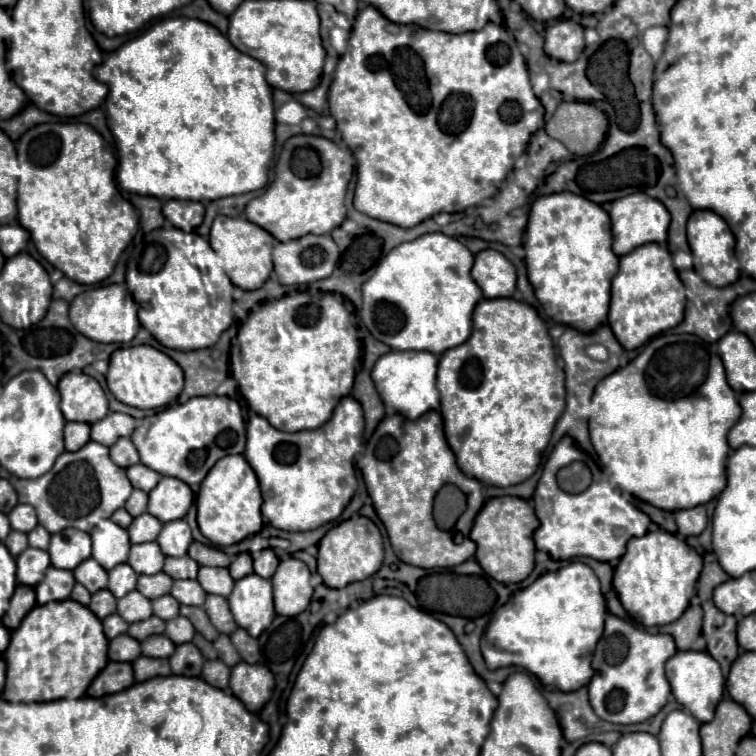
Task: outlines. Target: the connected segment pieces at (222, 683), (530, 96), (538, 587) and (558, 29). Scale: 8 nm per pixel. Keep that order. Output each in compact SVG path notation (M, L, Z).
M206 660L204 662L204 670L202 670L202 678L210 686L226 690L228 688L228 680L230 680L230 668L220 660Z
M366 6L356 16L352 36L348 42L348 52L340 58L336 72L334 72L334 82L332 82L330 94L328 94L328 104L330 104L330 114L334 116L336 128L340 134L364 134L364 142L370 142L366 148L364 148L364 142L346 142L346 146L352 150L352 154L358 162L354 208L370 218L384 220L384 222L404 226L404 228L412 228L412 226L420 224L422 220L432 218L438 212L464 212L470 206L478 206L484 198L494 196L498 192L500 184L504 182L508 170L512 170L514 160L526 150L530 136L544 126L544 108L532 92L526 60L520 54L516 40L502 26L488 22L478 32L464 32L464 34L434 32L434 30L424 30L414 24L410 24L410 26L394 24L394 22L386 20L374 6Z
M570 562L568 566L542 574L534 584L514 594L502 608L498 608L482 636L482 656L490 670L504 666L520 666L532 672L544 686L554 686L564 692L586 686L594 674L592 654L604 632L606 600L600 592L600 582L590 566L584 562Z
M558 20L546 28L544 52L560 62L574 62L584 50L584 28L574 20Z

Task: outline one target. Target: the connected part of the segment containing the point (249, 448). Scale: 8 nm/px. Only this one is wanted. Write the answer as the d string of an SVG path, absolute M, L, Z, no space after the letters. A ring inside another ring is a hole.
M346 396L338 402L332 418L316 428L316 430L300 430L300 432L280 432L262 416L252 416L248 422L248 442L244 450L244 458L252 466L252 470L258 476L260 490L262 490L262 516L268 524L272 524L278 530L286 532L306 532L314 530L330 520L336 520L342 510L348 506L356 492L356 472L354 472L354 458L352 458L352 444L356 438L362 438L364 432L364 416L360 404Z

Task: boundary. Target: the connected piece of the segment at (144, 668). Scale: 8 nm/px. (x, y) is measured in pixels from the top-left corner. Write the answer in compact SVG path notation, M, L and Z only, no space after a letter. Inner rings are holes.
M140 656L140 658L136 658L136 662L132 662L132 668L134 668L136 682L144 682L154 676L170 676L172 674L168 660L160 660L160 658Z

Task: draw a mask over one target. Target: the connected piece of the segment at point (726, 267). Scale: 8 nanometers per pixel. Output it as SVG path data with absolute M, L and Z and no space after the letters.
M694 210L688 218L688 244L694 256L696 274L710 286L728 286L738 280L740 266L734 256L734 236L728 224L712 210Z

